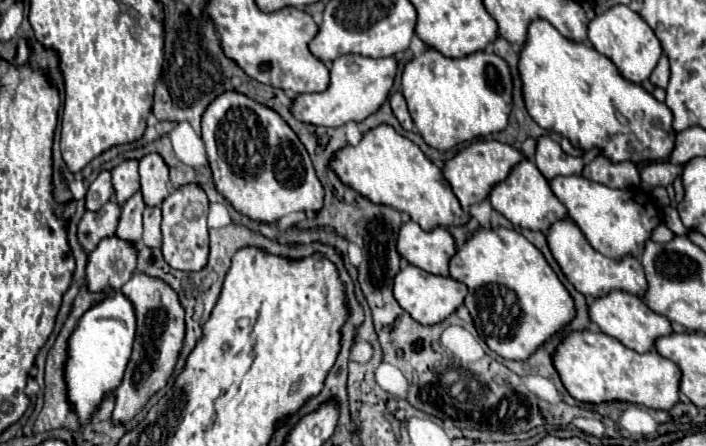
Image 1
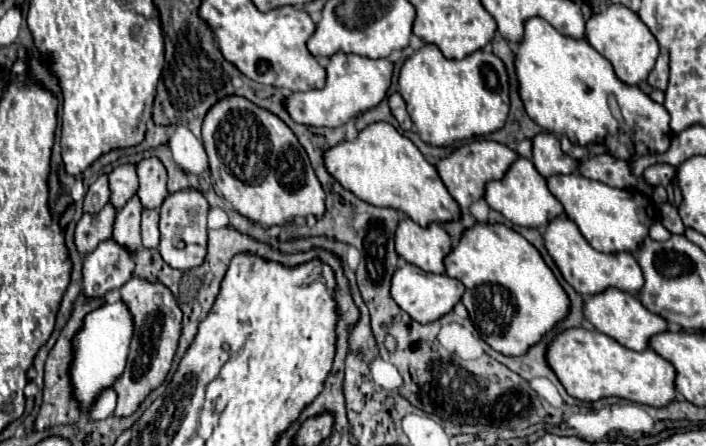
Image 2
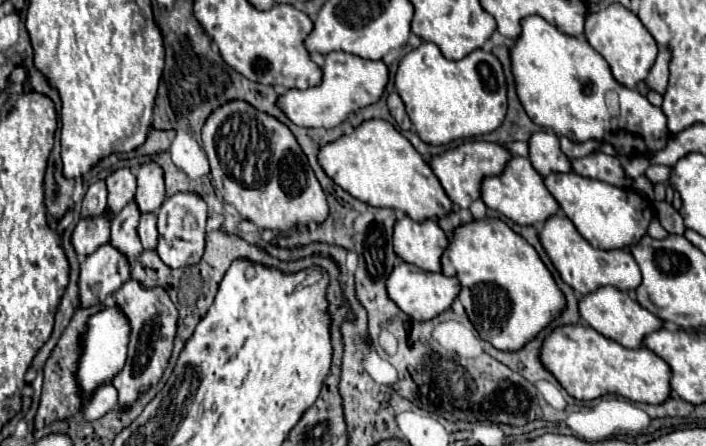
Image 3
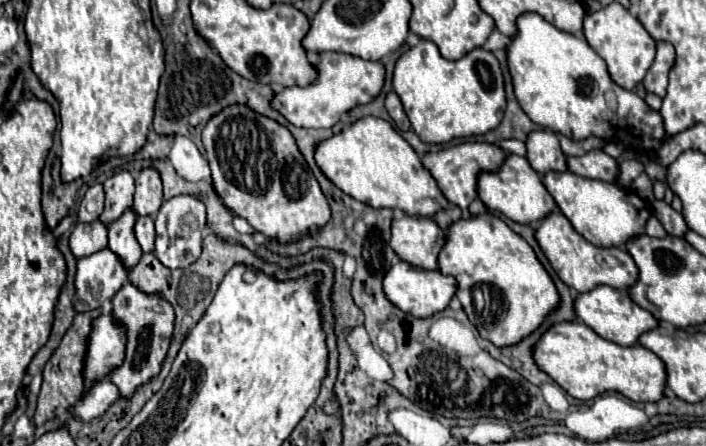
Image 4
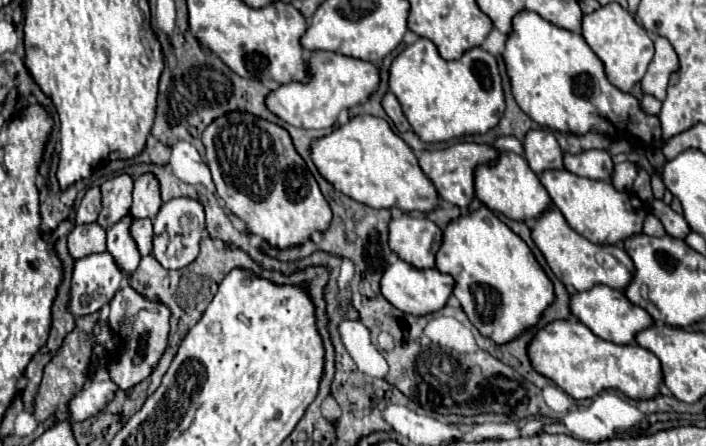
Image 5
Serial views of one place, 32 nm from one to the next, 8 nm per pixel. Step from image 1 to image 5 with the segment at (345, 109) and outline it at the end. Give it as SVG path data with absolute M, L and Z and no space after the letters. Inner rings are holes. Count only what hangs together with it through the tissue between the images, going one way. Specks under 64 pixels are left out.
M312 52L312 58L306 62L308 66L308 82L288 82L280 84L276 90L268 92L264 102L266 108L278 116L280 120L296 126L296 128L332 128L338 120L338 112L342 108L350 108L368 100L372 92L378 88L378 68L372 62L340 56L334 52Z

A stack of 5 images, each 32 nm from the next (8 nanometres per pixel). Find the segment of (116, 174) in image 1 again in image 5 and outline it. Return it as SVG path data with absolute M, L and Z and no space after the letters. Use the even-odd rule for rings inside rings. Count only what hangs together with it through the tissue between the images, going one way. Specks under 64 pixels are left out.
M122 174L100 186L102 210L96 220L98 226L108 230L128 214L128 208L132 204L132 184L134 184L134 180L126 174Z

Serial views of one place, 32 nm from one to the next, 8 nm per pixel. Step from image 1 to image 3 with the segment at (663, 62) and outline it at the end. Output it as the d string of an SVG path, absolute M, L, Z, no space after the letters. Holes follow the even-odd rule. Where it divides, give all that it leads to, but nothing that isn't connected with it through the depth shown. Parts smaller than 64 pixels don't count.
M660 48L654 66L650 68L648 76L646 76L646 86L658 94L666 92L668 86L668 66L672 60L672 50L670 48Z

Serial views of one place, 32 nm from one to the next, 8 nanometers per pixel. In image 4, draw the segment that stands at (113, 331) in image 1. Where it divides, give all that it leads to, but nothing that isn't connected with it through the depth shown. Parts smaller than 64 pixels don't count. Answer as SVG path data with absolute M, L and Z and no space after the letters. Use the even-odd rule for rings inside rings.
M100 316L92 324L88 356L84 364L84 384L90 386L98 380L98 376L110 374L124 360L126 334L124 328L118 326L112 316Z

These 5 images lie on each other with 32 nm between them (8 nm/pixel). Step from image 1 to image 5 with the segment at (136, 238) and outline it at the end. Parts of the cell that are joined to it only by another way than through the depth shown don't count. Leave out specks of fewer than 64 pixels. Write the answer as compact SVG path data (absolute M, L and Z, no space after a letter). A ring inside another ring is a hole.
M126 216L120 220L120 224L114 224L106 232L106 250L126 278L132 278L140 264L140 252L136 252L136 244L132 244L132 238L128 236L130 222L132 218Z

